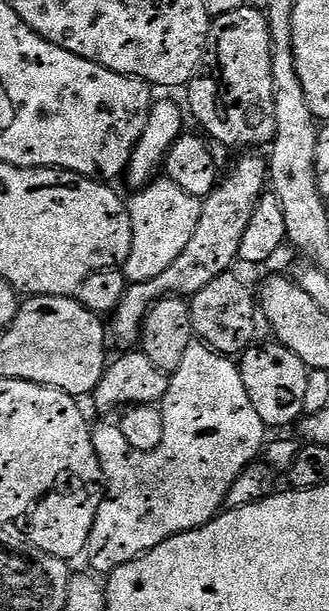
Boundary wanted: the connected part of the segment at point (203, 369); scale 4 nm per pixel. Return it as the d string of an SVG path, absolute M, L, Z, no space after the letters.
M193 340L188 347L188 351L184 351L184 359L180 359L180 367L173 370L170 377L170 386L166 392L166 398L160 402L162 410L162 418L164 419L164 439L160 443L160 447L156 447L147 453L138 453L136 447L132 447L132 443L128 443L128 439L124 439L121 428L117 424L102 425L93 430L94 446L96 447L96 455L98 462L102 468L102 479L104 482L104 496L102 506L96 515L96 523L92 527L92 535L86 544L85 556L90 557L89 568L98 575L109 575L112 571L116 571L116 567L120 567L124 563L128 563L132 559L142 557L148 551L152 551L152 547L160 547L160 543L164 543L168 539L172 539L181 533L187 533L193 529L199 529L202 525L207 525L212 518L217 517L223 512L226 504L226 496L228 491L232 491L232 483L236 483L236 479L253 461L259 460L260 454L263 452L264 446L267 444L268 426L262 422L260 415L256 415L256 407L252 407L252 399L248 399L248 391L244 391L244 379L240 375L238 365L235 364L227 354L217 353L215 349L200 340Z

